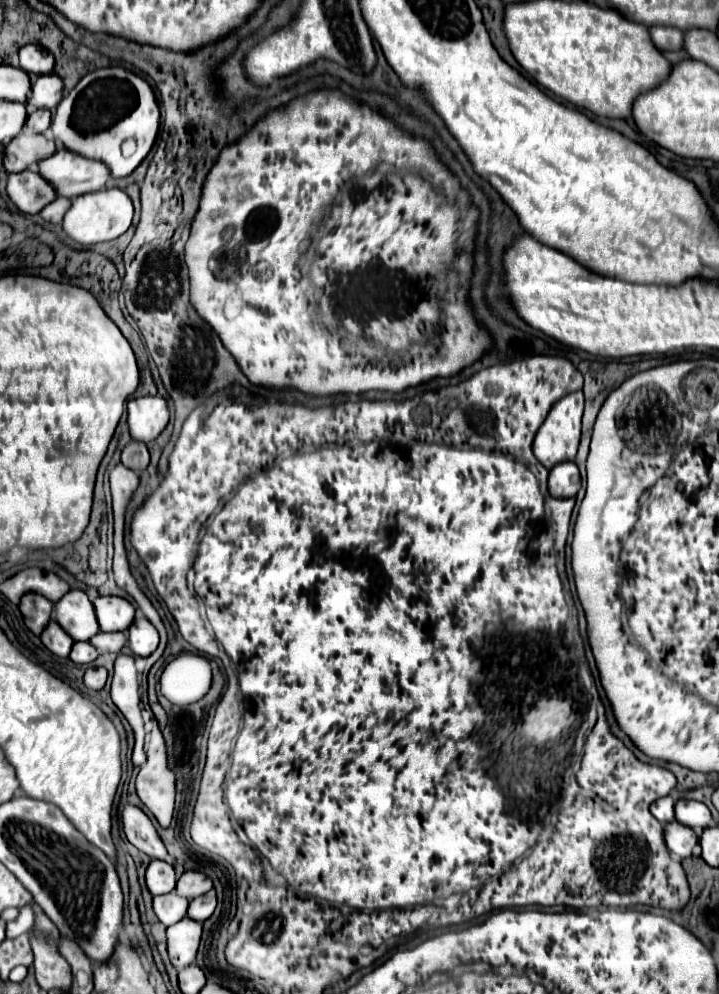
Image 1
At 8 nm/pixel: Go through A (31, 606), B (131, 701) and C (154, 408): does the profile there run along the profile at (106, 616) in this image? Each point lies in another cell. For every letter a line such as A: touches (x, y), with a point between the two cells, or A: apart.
A: apart
B: apart
C: apart

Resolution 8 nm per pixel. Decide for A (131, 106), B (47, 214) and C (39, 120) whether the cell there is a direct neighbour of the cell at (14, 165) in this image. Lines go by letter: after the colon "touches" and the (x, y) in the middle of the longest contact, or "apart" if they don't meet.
A: touches (53, 138)
B: apart
C: touches (35, 132)

